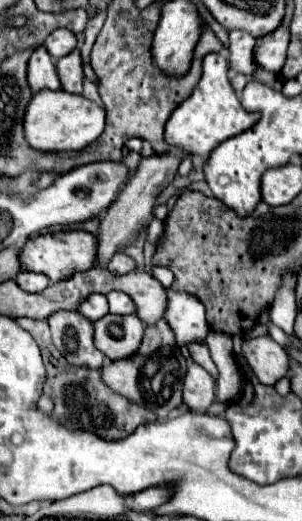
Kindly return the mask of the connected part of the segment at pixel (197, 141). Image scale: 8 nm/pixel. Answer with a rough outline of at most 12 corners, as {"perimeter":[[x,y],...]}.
{"perimeter":[[223,54],[205,56],[165,142],[207,162],[259,122],[229,84]]}

